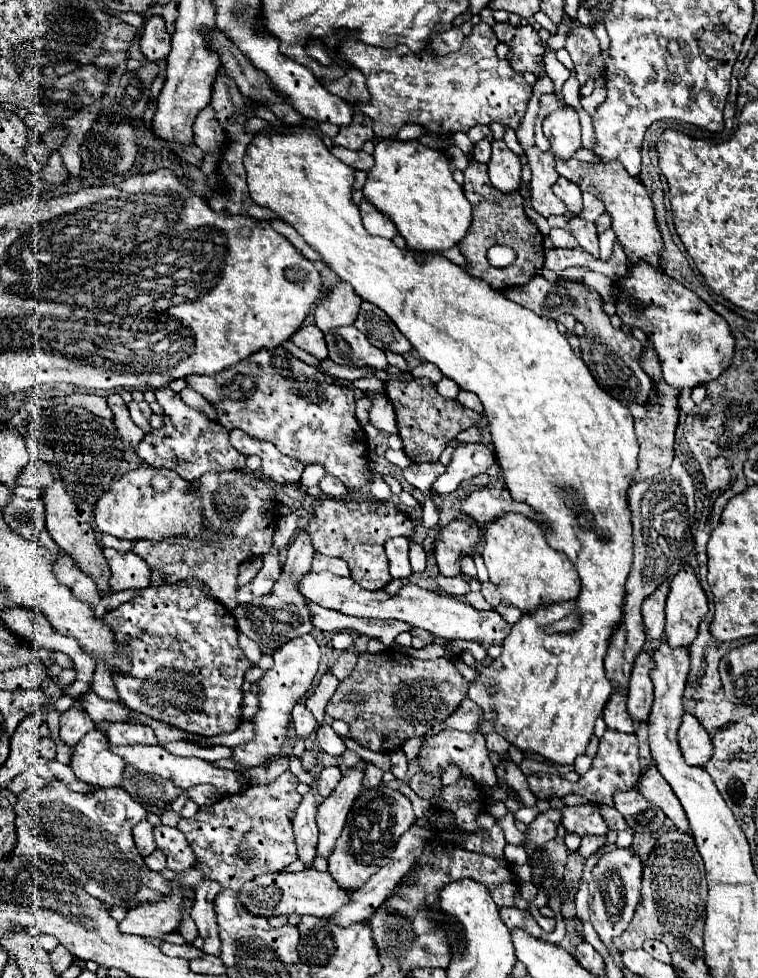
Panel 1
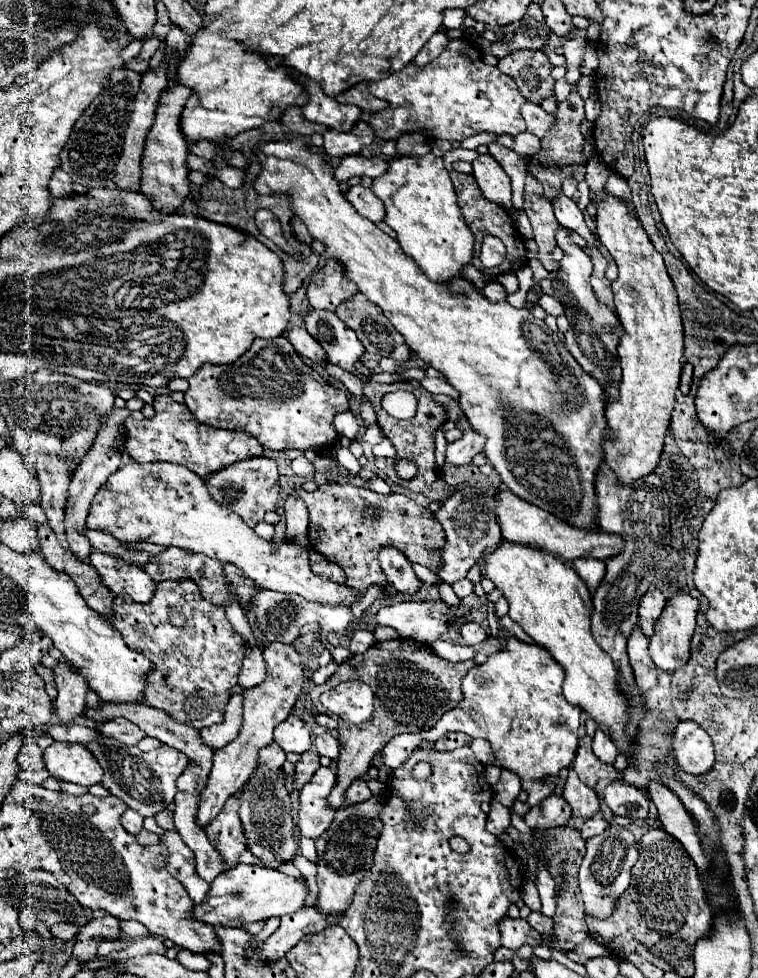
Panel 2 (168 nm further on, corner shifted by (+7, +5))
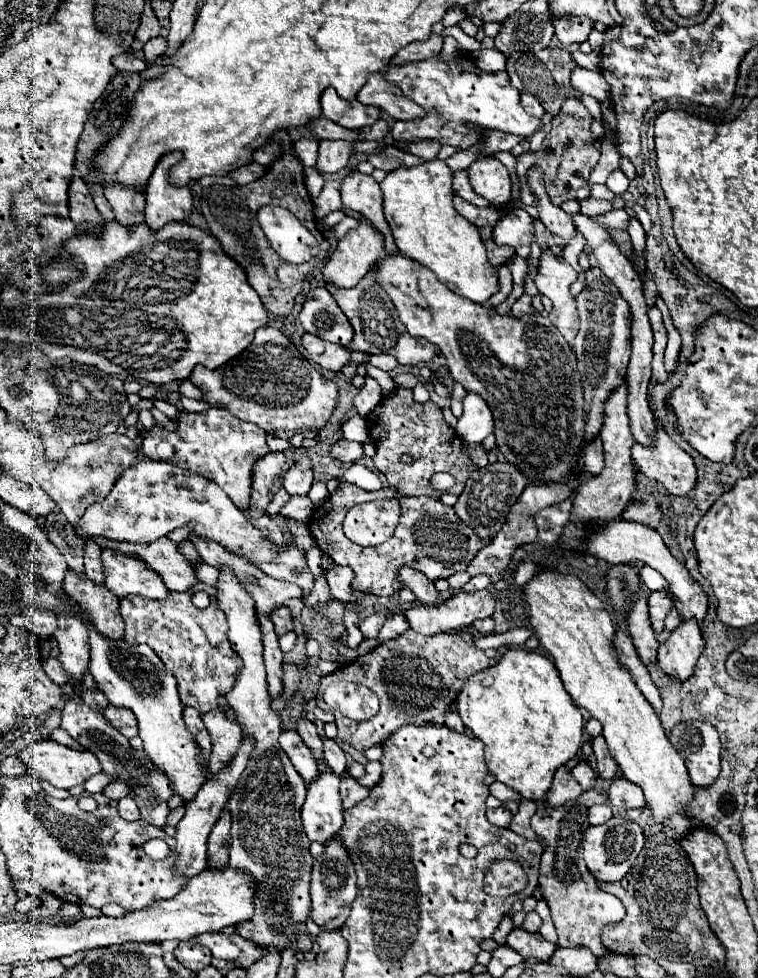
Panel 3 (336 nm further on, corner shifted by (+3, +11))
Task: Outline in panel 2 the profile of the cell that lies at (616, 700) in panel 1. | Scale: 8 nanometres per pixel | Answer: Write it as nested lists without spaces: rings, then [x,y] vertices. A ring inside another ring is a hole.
[[[602,729],[596,731],[594,741],[592,741],[592,747],[594,747],[594,755],[598,755],[600,761],[604,761],[604,763],[614,763],[616,757],[618,757],[616,745],[612,743],[612,739]]]

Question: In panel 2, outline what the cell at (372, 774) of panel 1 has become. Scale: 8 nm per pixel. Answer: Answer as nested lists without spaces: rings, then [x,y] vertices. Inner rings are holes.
[[[356,779],[352,781],[352,785],[346,789],[346,797],[344,797],[344,807],[348,805],[356,805],[356,803],[362,803],[362,801],[368,801],[372,797],[368,785],[364,779]]]

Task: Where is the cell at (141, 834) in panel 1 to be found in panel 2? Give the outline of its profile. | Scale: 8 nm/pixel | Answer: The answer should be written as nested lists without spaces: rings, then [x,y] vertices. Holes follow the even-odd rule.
[[[126,809],[120,821],[122,821],[124,829],[126,829],[128,833],[132,833],[132,835],[138,835],[140,829],[142,829],[142,817],[140,817],[140,813],[136,813],[136,811],[132,811],[132,809]]]

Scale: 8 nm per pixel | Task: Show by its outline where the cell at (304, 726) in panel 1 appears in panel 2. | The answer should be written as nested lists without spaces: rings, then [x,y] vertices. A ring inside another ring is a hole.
[[[290,715],[286,721],[274,727],[274,741],[286,753],[304,753],[312,747],[310,731],[304,727],[302,719],[294,715]]]

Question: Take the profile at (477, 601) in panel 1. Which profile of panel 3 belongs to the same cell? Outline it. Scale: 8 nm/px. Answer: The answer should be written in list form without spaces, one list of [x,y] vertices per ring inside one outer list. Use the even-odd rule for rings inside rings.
[[[529,560],[522,562],[516,569],[514,573],[514,584],[518,584],[521,587],[527,583],[535,573],[536,565]]]

